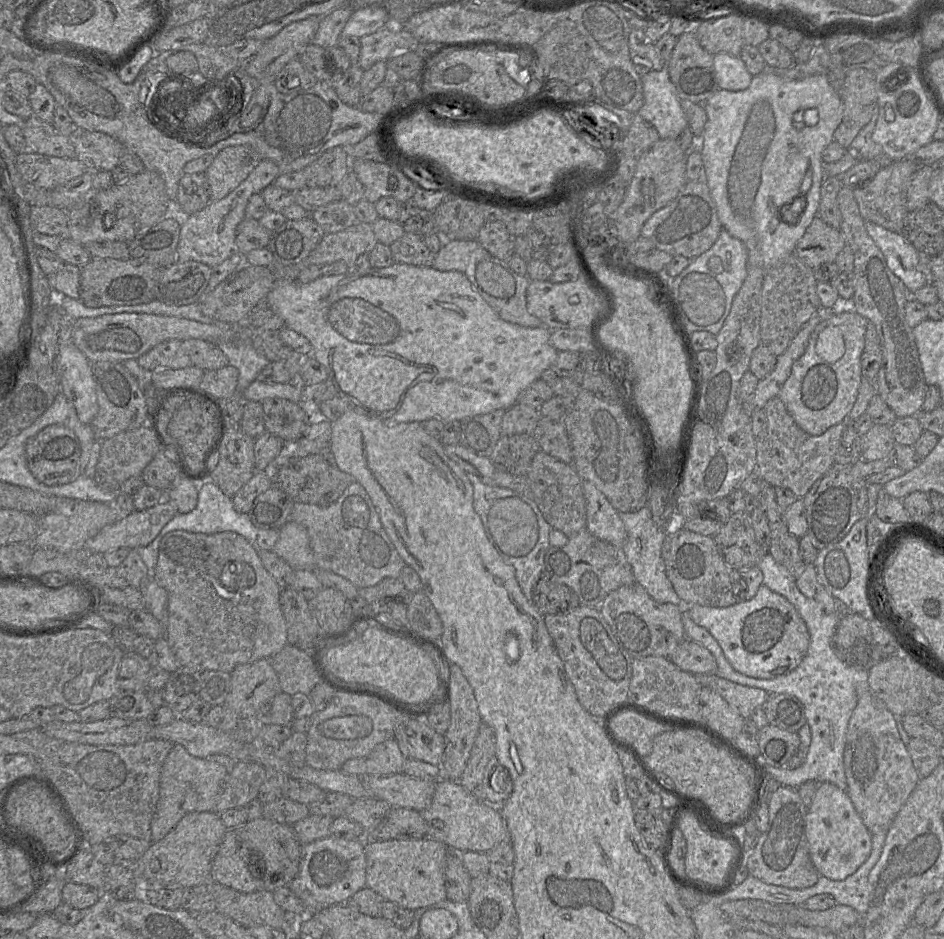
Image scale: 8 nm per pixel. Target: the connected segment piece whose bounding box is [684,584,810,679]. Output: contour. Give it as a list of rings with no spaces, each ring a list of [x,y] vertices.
[[[764,584],[759,587],[753,598],[732,606],[711,607],[699,604],[684,606],[688,606],[692,621],[707,629],[717,640],[731,666],[746,676],[771,679],[788,674],[800,664],[807,653],[810,635],[804,620],[785,597],[773,592]]]

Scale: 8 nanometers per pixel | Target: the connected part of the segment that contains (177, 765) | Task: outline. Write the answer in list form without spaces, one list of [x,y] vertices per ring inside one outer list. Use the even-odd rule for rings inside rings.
[[[174,744],[161,770],[159,798],[151,821],[152,842],[163,839],[188,813],[215,812],[222,786],[235,761],[224,755],[197,758],[180,744]]]

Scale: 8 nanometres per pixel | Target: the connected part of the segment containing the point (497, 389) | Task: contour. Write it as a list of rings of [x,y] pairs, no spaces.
[[[394,263],[389,267],[370,267],[364,271],[348,271],[340,275],[320,276],[307,284],[299,284],[295,279],[282,279],[278,280],[269,291],[265,304],[284,320],[287,328],[309,340],[312,345],[311,356],[326,368],[328,379],[335,386],[338,397],[346,399],[351,408],[360,413],[387,423],[423,423],[430,419],[448,423],[463,421],[498,409],[507,410],[519,400],[521,393],[530,384],[541,377],[544,370],[553,365],[559,352],[549,343],[550,329],[542,325],[524,327],[503,320],[473,288],[463,273],[439,271],[433,266]]]

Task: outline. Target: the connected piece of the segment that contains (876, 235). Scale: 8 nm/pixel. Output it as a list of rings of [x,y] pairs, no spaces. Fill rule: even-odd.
[[[865,222],[865,228],[882,252],[888,268],[911,293],[927,285],[925,276],[918,269],[918,252],[901,233],[872,222]]]

